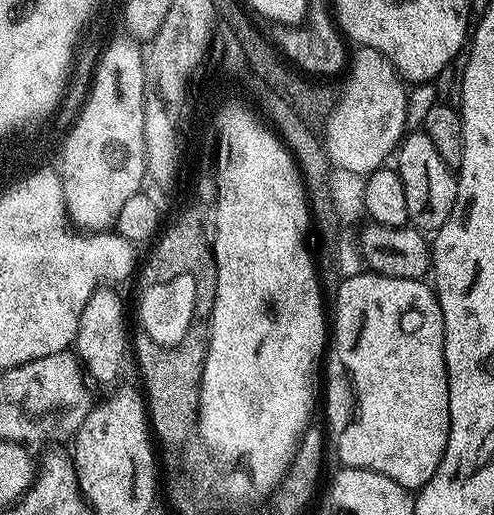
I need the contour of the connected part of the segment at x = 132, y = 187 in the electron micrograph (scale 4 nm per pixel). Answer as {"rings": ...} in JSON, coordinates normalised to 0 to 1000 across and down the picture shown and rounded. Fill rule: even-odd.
{"rings":[[[265,78],[257,82],[227,80],[217,95],[204,107],[200,122],[194,128],[192,151],[186,155],[184,177],[176,188],[176,198],[162,216],[160,227],[152,235],[152,243],[134,256],[126,270],[123,283],[136,295],[136,322],[128,322],[128,338],[121,350],[128,351],[128,379],[132,381],[132,404],[136,406],[136,421],[146,441],[158,443],[168,450],[217,450],[227,445],[237,427],[237,419],[245,419],[245,402],[253,398],[253,388],[261,388],[261,381],[283,375],[291,367],[289,353],[298,346],[298,320],[294,318],[294,264],[289,250],[294,249],[294,140],[289,138],[289,117],[294,111],[287,95],[279,97],[275,83]]]}

